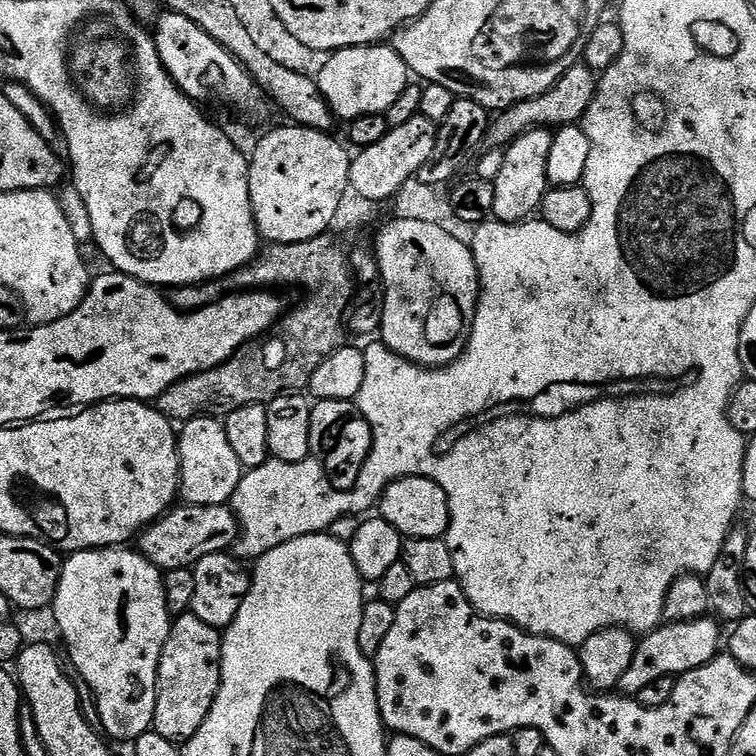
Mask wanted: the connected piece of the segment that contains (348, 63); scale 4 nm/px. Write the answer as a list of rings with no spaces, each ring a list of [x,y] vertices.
[[[378,43],[366,48],[341,48],[331,53],[327,65],[314,79],[333,117],[340,119],[341,116],[344,122],[351,122],[366,114],[387,113],[398,94],[408,88],[410,73],[395,50]]]

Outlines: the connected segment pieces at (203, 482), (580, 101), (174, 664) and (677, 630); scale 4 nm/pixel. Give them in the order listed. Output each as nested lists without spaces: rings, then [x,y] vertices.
[[[199,416],[196,420],[187,421],[179,429],[178,447],[180,450],[179,495],[185,496],[183,499],[190,504],[227,505],[238,486],[242,469],[234,449],[226,439],[223,423],[211,416]]]
[[[583,62],[570,66],[563,78],[558,82],[554,82],[554,86],[550,86],[550,90],[503,109],[497,115],[500,117],[497,120],[495,117],[491,121],[486,137],[487,147],[503,149],[516,141],[522,134],[526,134],[535,128],[552,130],[557,126],[566,124],[580,124],[583,121],[586,110],[590,110],[590,102],[594,102],[597,83],[597,73],[587,68]]]
[[[189,614],[172,620],[156,675],[154,721],[154,731],[171,744],[187,744],[194,734],[198,734],[202,722],[206,722],[206,714],[210,714],[210,706],[220,689],[221,643],[221,633],[206,626],[202,618]]]
[[[712,618],[689,620],[686,624],[665,623],[655,632],[647,633],[637,643],[634,662],[630,662],[630,670],[622,674],[619,691],[629,698],[635,698],[643,688],[650,686],[657,678],[667,676],[679,678],[690,670],[698,670],[706,666],[721,651],[721,625]]]

